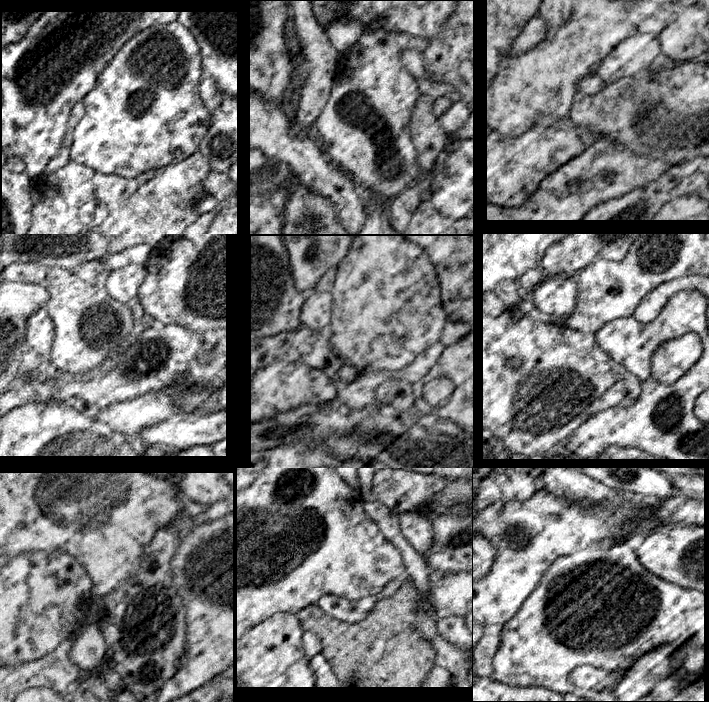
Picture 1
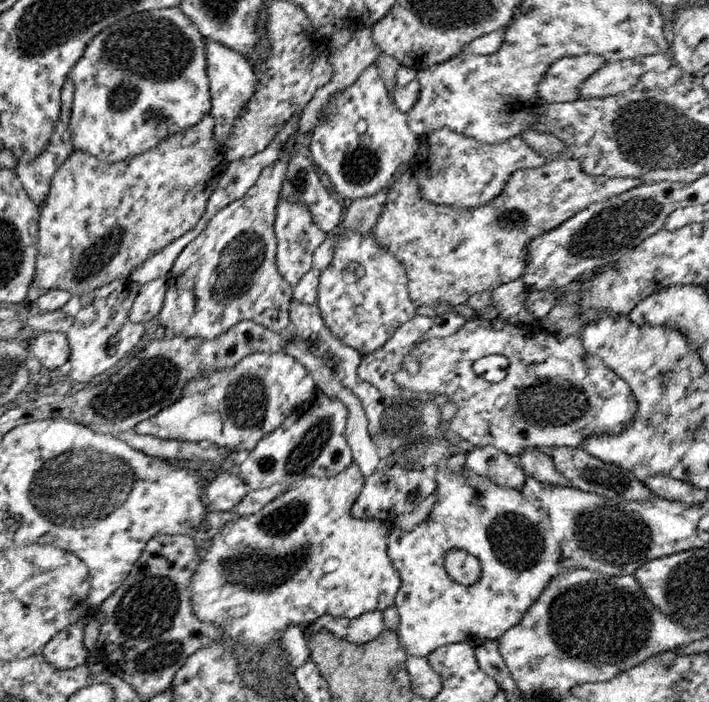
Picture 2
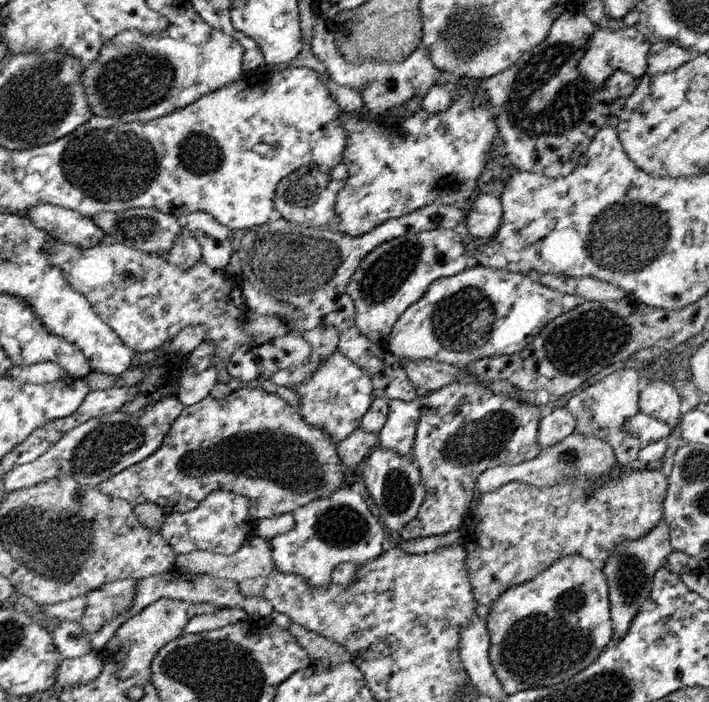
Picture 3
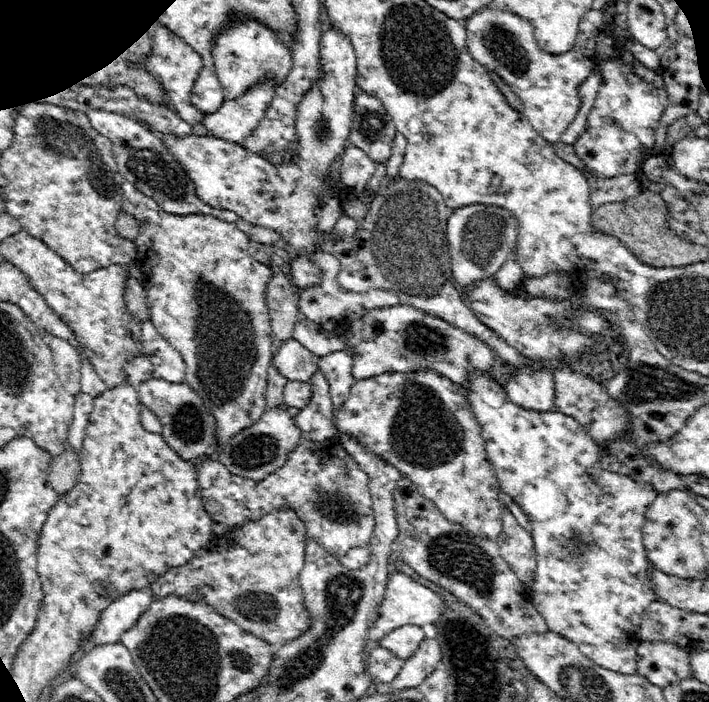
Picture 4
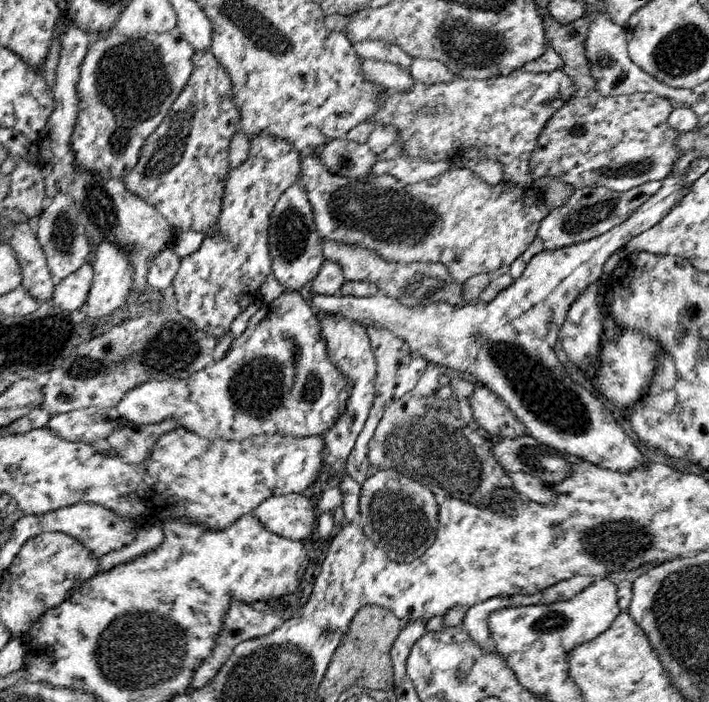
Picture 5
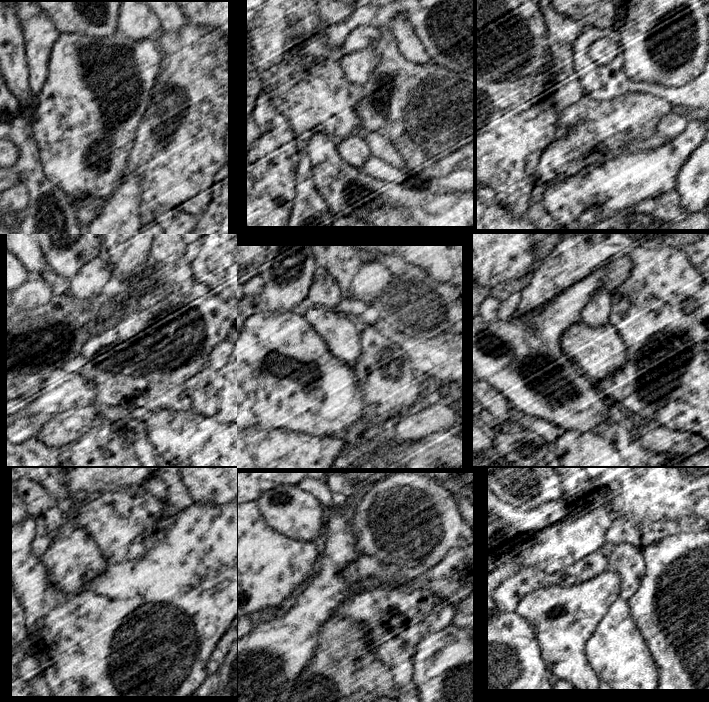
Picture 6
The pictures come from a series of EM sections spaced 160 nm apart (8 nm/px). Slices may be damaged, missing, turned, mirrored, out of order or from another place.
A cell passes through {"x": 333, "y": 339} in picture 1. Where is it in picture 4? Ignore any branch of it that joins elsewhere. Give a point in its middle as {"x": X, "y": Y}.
{"x": 295, "y": 362}

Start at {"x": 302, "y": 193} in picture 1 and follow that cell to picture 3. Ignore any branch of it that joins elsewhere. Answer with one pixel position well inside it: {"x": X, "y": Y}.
{"x": 396, "y": 434}

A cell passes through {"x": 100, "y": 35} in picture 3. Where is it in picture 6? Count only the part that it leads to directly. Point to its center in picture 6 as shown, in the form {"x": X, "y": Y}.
{"x": 616, "y": 649}

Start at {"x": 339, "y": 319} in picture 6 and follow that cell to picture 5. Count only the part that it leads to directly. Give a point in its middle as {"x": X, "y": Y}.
{"x": 346, "y": 342}

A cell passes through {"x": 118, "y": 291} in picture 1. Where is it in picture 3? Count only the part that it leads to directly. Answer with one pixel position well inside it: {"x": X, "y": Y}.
{"x": 554, "y": 426}

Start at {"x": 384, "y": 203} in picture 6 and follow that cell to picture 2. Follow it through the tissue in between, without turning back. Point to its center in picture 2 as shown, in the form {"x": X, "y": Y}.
{"x": 449, "y": 256}

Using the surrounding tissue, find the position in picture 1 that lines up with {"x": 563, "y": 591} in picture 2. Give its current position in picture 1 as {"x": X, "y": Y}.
{"x": 558, "y": 577}

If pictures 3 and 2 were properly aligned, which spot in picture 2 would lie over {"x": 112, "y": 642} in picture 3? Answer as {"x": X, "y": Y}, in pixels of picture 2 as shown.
{"x": 585, "y": 41}

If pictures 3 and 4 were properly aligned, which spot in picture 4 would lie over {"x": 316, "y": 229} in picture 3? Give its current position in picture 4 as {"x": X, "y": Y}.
{"x": 447, "y": 263}

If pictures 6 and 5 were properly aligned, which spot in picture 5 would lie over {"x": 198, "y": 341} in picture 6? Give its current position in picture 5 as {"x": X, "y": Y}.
{"x": 191, "y": 352}

